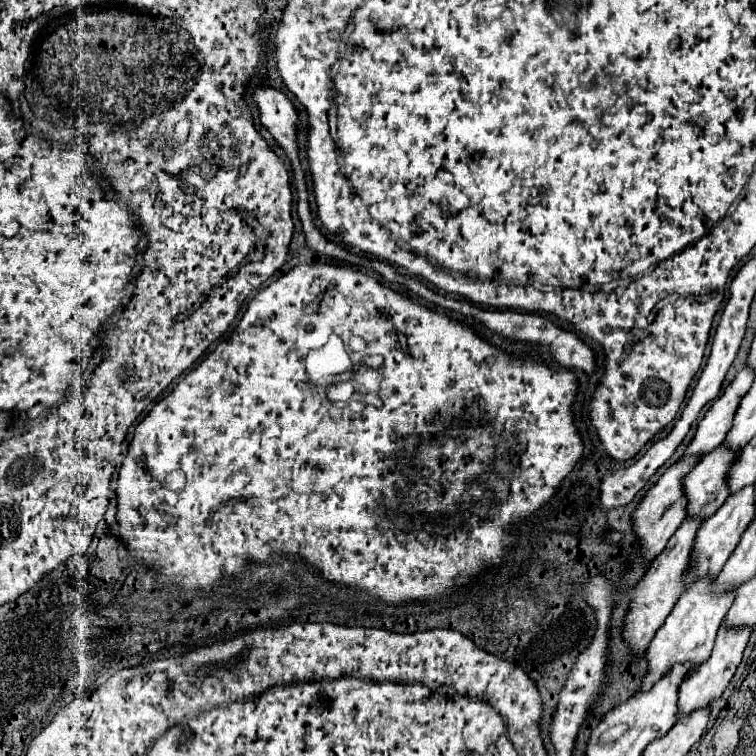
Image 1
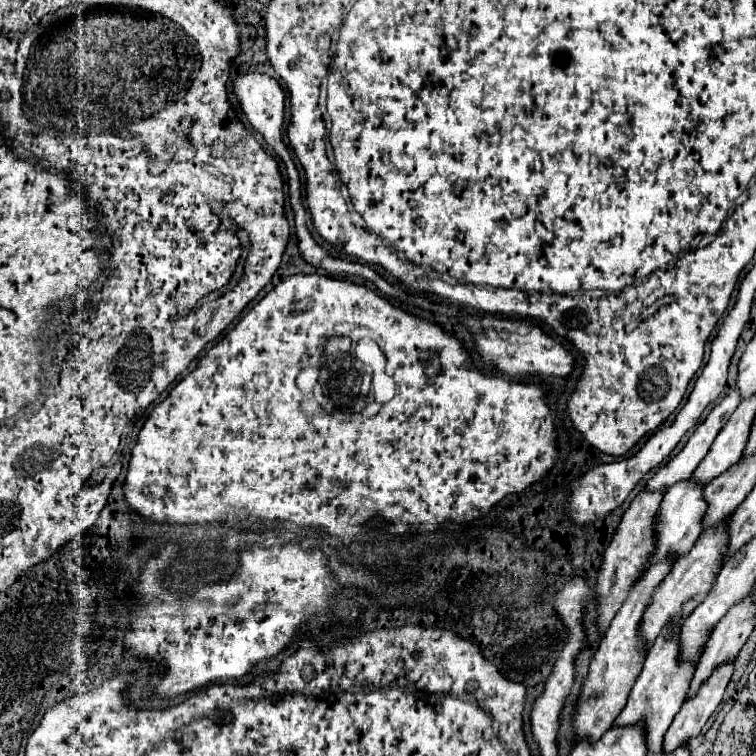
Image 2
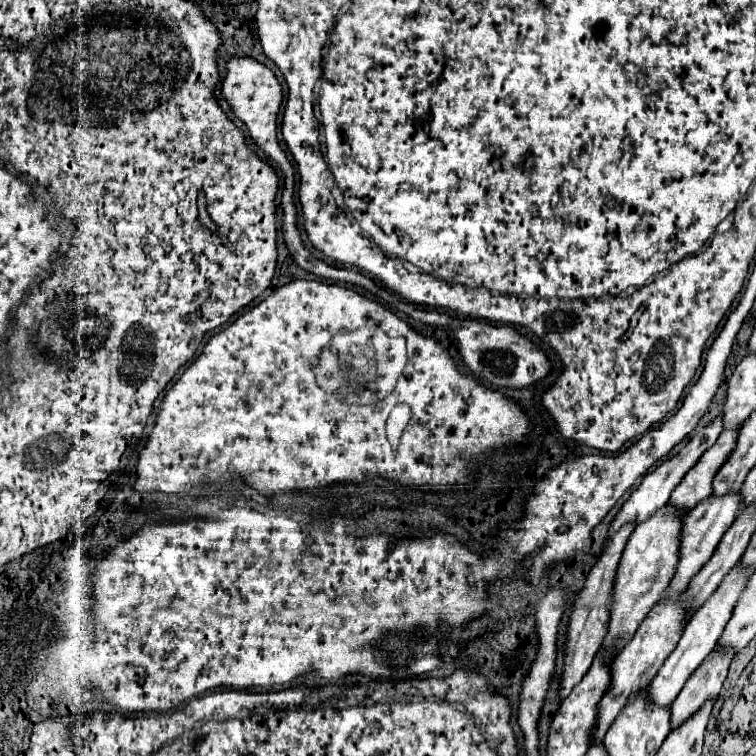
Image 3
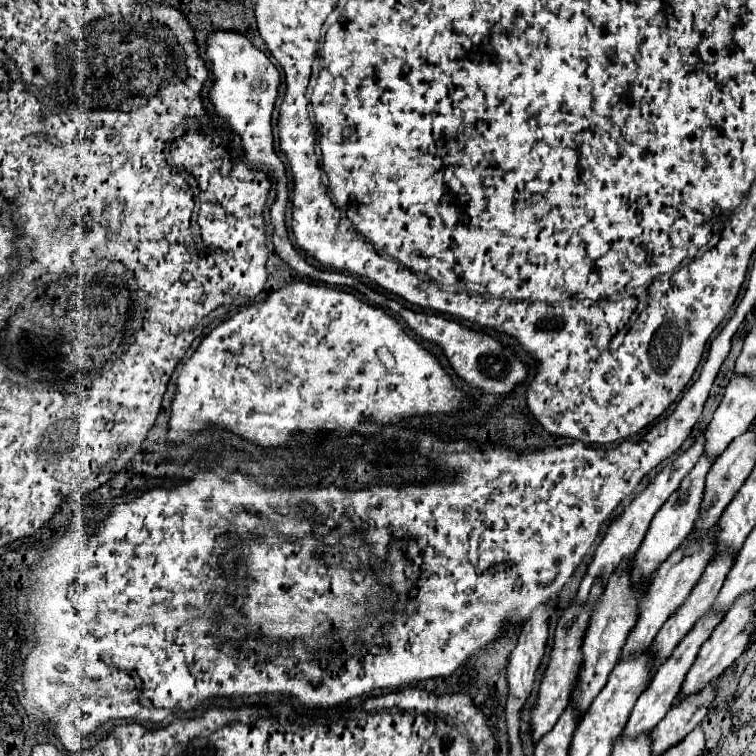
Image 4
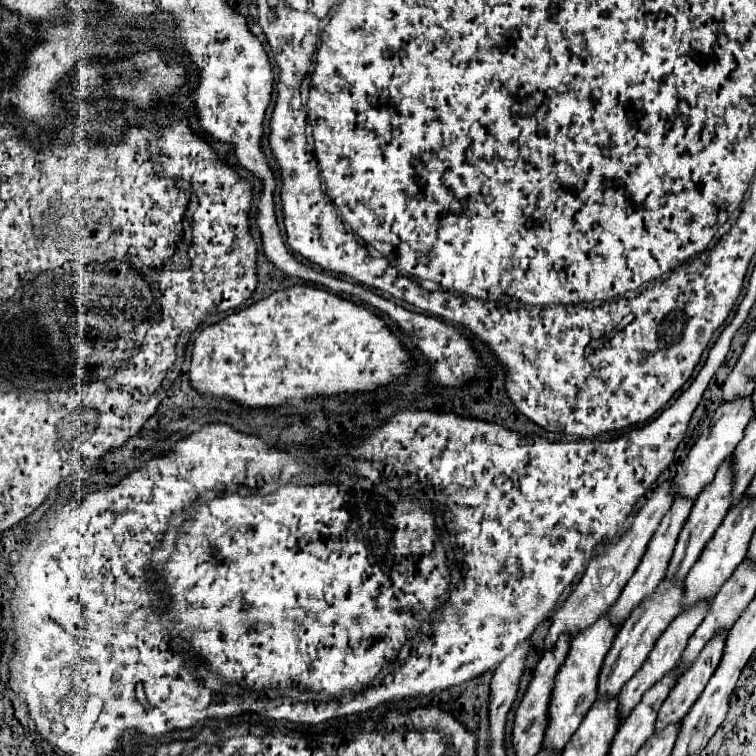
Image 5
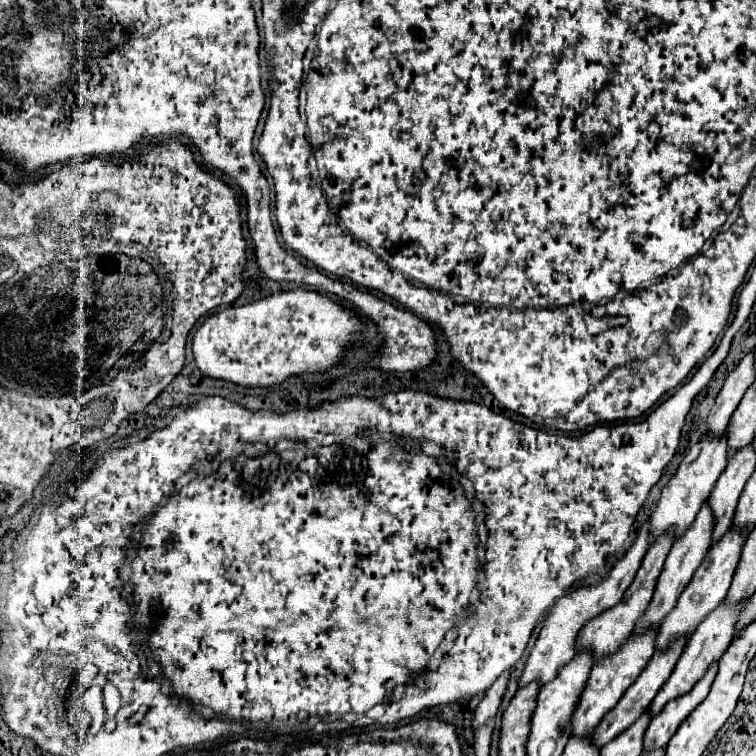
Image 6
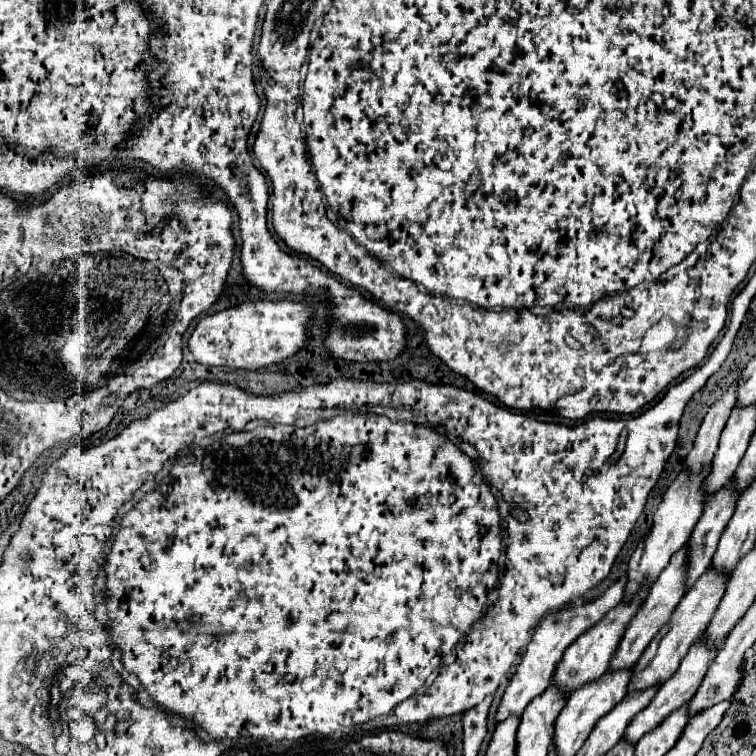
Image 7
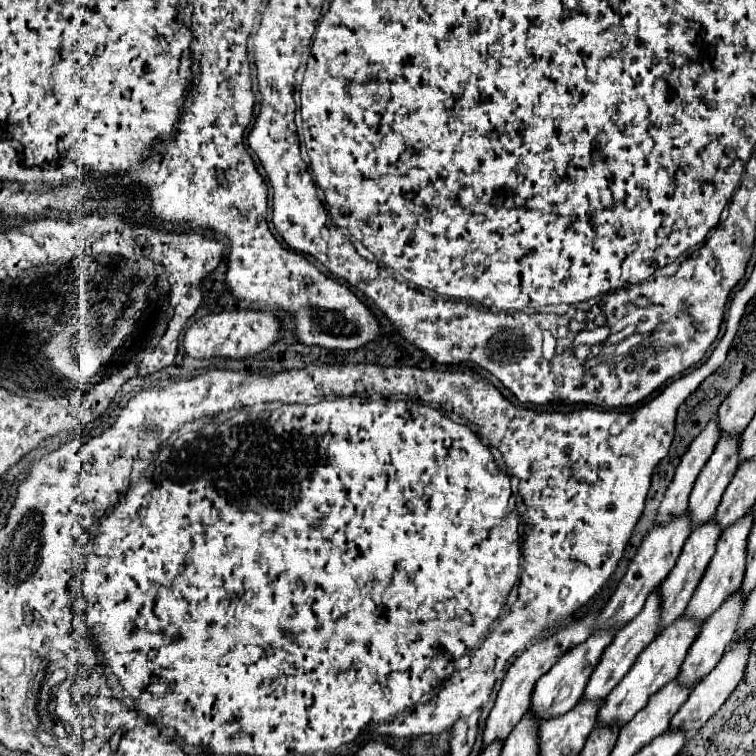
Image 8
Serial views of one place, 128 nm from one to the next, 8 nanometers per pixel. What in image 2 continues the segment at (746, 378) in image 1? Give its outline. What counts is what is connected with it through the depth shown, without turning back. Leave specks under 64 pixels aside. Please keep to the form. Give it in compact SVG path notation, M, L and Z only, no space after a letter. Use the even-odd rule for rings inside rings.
M732 390L720 404L716 404L716 408L708 414L708 418L696 426L686 446L646 482L644 490L666 492L674 484L688 480L694 468L700 464L700 460L704 460L704 456L708 454L714 438L718 436L722 426L728 422L730 414L738 408L738 404L740 404L738 390Z

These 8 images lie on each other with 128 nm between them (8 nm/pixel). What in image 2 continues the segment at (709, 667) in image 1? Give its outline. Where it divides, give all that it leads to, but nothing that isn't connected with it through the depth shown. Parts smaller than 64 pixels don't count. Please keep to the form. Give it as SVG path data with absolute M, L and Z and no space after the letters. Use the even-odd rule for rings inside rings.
M724 664L722 668L716 668L710 680L702 684L696 698L682 704L680 712L674 716L674 722L664 736L662 752L674 752L676 748L700 736L704 724L722 702L722 694L726 690L730 676L732 676L732 664Z

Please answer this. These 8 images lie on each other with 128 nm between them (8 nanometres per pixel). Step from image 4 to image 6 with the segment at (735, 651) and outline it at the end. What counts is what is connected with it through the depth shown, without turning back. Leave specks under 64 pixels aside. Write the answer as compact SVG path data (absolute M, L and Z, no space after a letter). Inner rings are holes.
M712 664L706 676L684 696L670 700L664 710L652 718L646 734L644 734L644 752L652 752L656 748L666 748L678 726L688 718L688 714L708 696L714 676L718 672L718 664Z

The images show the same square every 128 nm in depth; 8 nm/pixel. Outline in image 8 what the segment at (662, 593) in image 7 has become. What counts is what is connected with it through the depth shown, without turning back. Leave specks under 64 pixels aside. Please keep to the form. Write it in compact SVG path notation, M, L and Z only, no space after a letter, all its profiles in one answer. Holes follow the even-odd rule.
M652 592L650 594L650 600L646 600L646 608L642 608L642 612L630 622L626 624L626 628L622 628L620 632L616 632L612 644L604 650L598 666L594 668L586 688L584 688L584 694L580 700L602 700L608 696L608 692L624 678L624 674L630 670L630 666L636 662L638 654L656 638L656 632L658 632L658 620L660 620L660 600L658 600L658 592Z

